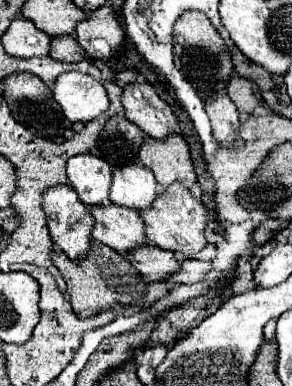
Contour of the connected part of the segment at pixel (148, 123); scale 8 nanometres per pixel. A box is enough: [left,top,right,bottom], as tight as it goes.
[121,82,177,138]

